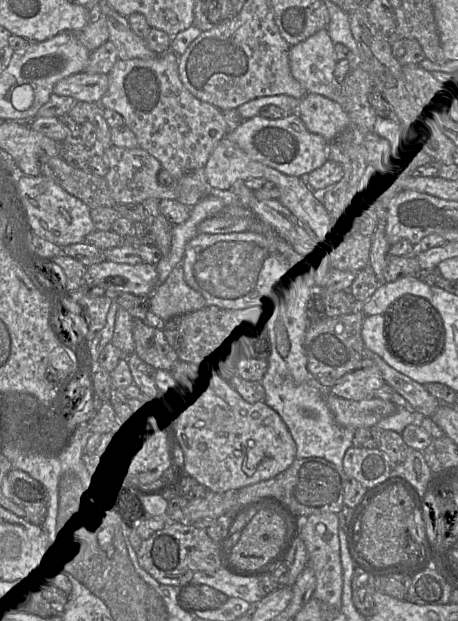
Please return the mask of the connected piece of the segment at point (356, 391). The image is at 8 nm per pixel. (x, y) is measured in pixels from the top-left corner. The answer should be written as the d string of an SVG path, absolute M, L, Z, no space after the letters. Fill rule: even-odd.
M365 357L359 362L358 369L340 377L329 392L339 398L361 401L372 399L375 391L384 384L378 367L372 359Z

